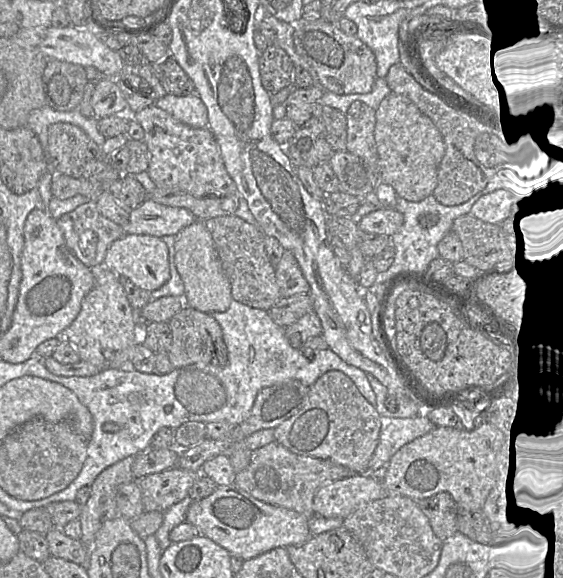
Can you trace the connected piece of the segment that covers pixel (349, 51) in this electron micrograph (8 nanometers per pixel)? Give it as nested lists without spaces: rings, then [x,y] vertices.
[[[302,18],[294,24],[293,41],[297,54],[314,69],[324,90],[339,95],[366,94],[372,90],[377,79],[376,58],[356,34],[346,34],[338,23]]]

